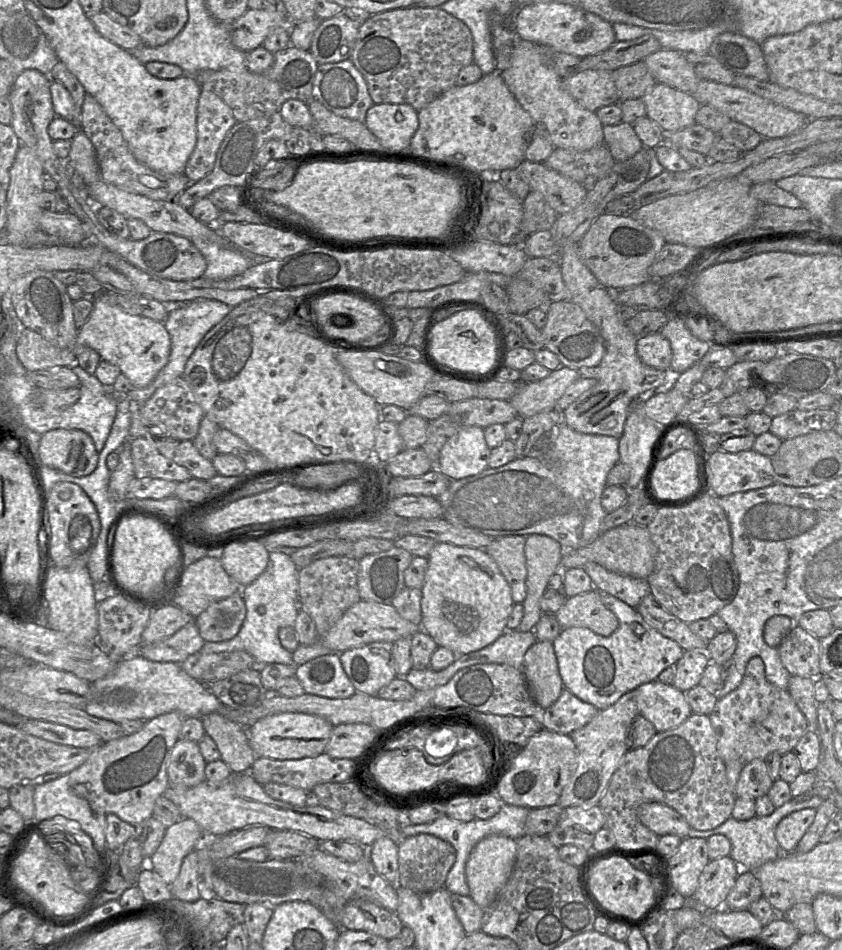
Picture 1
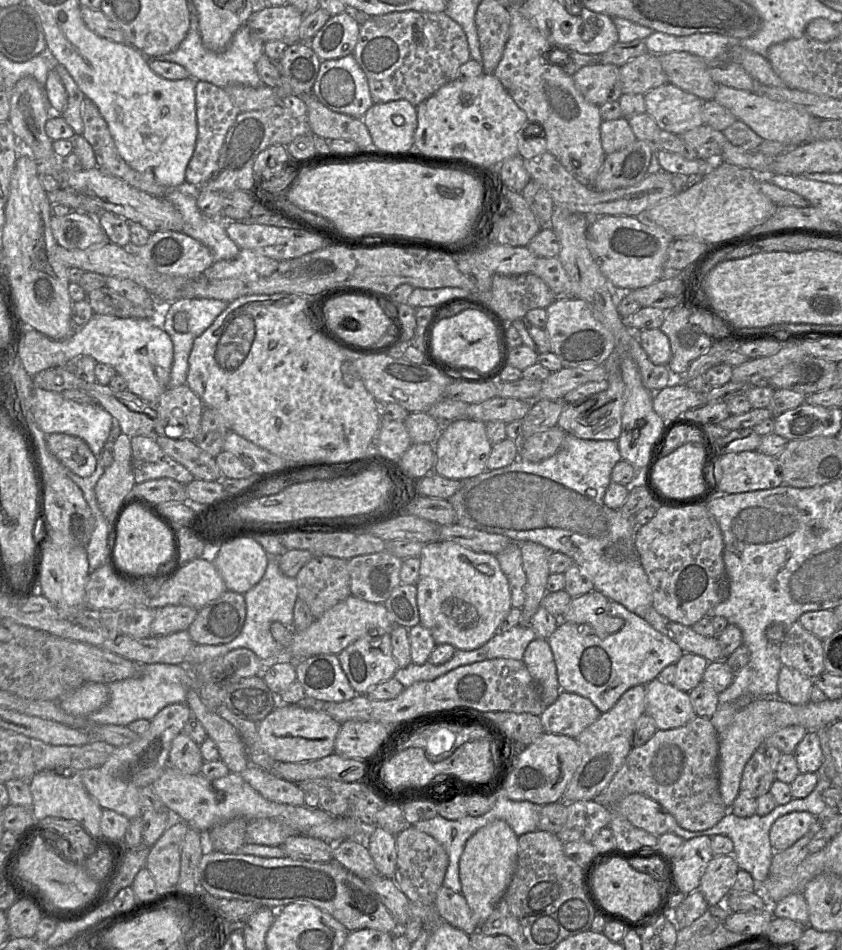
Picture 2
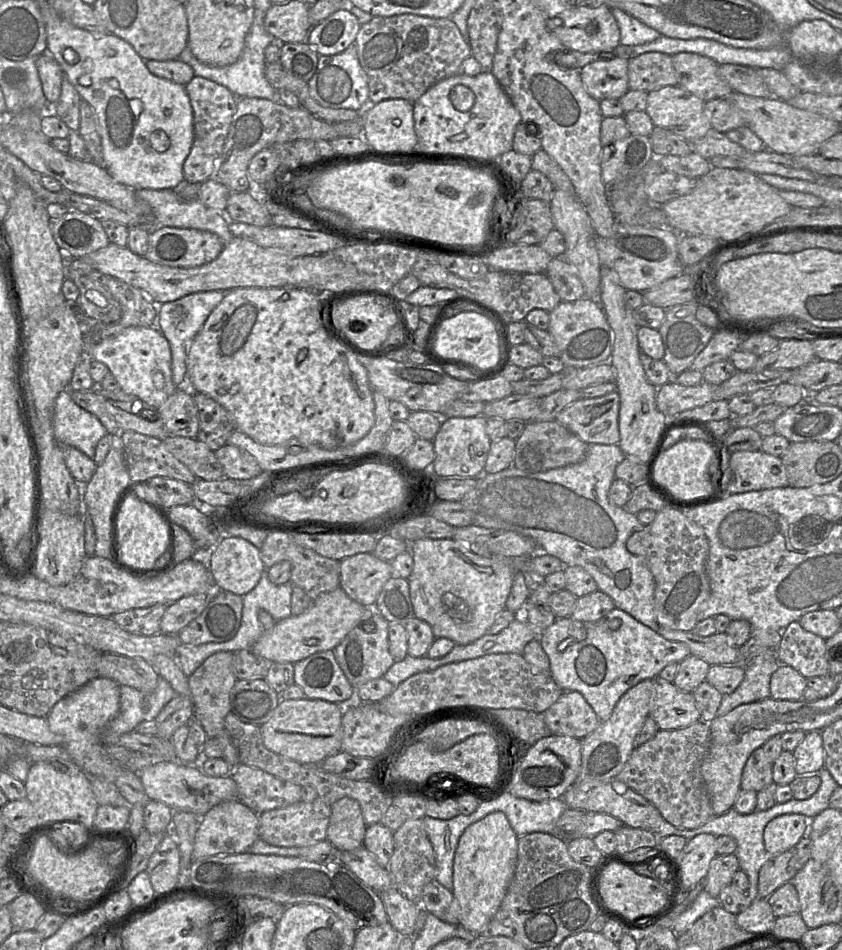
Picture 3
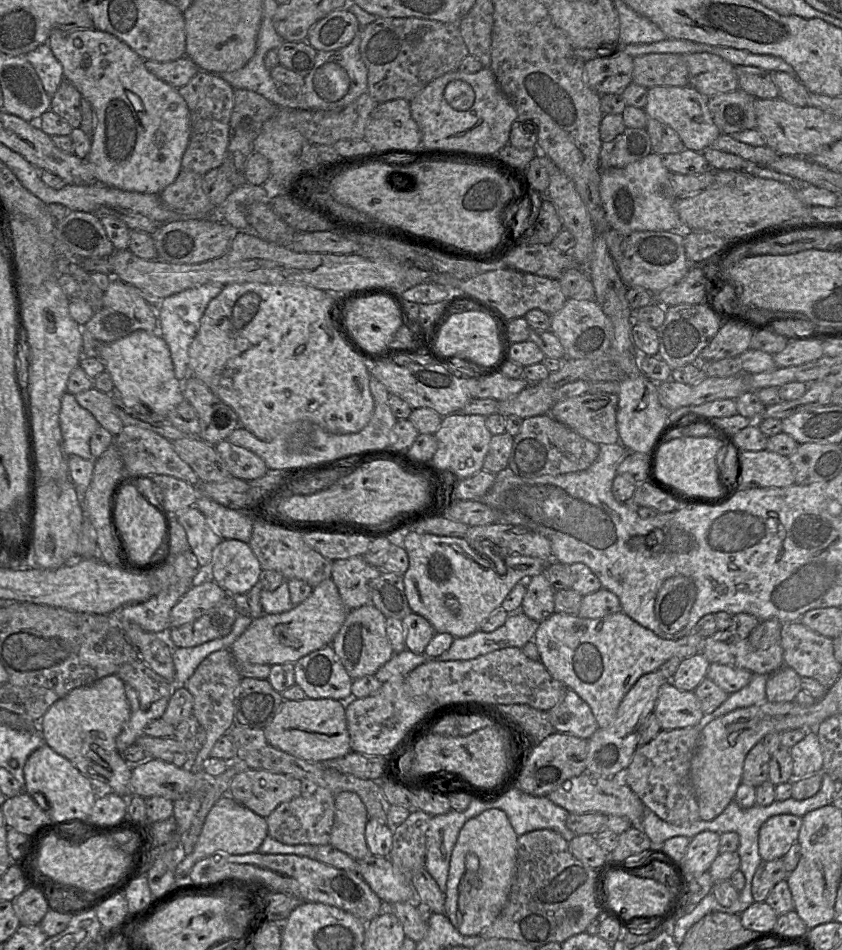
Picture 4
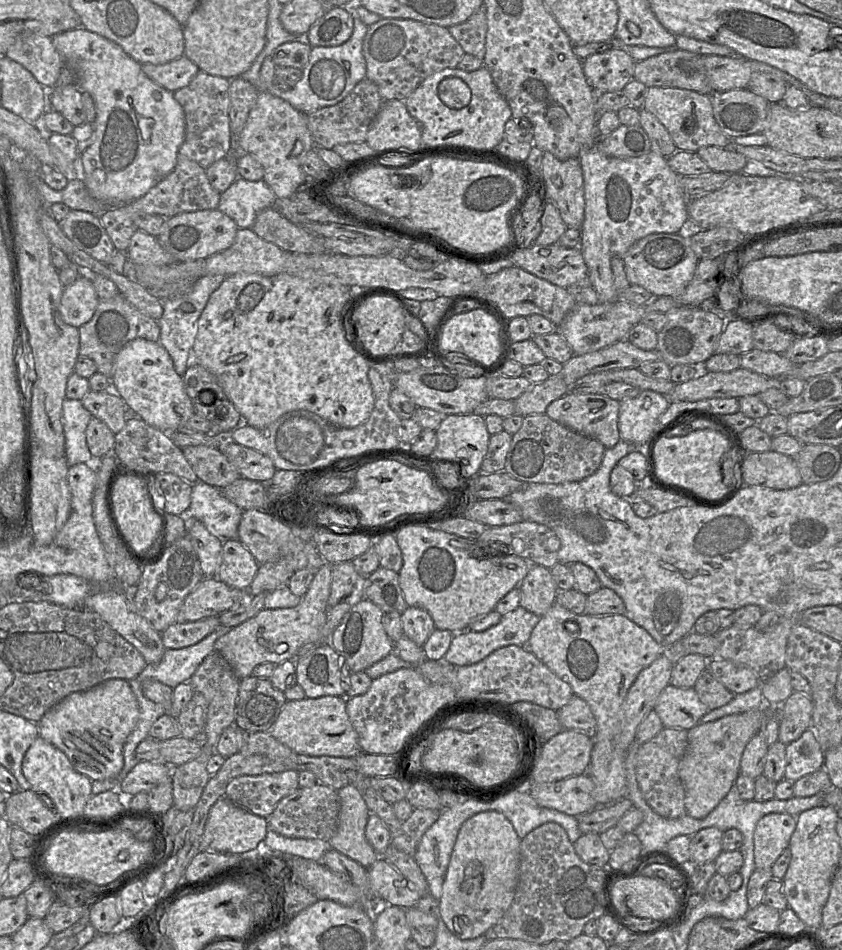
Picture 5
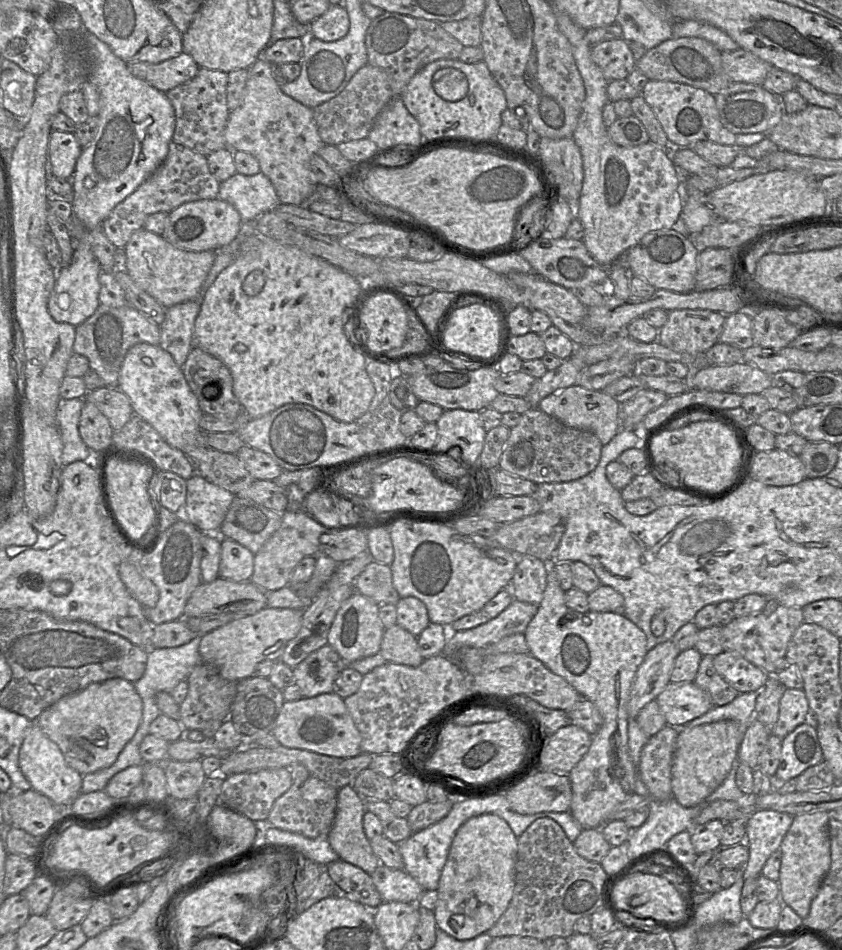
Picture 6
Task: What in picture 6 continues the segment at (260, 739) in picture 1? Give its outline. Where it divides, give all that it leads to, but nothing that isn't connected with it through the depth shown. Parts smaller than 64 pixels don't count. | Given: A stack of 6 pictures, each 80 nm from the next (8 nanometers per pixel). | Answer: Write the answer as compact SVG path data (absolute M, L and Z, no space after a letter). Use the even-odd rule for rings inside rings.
M334 692L312 698L285 701L272 730L281 746L312 751L338 758L351 758L362 752L362 738L344 699Z

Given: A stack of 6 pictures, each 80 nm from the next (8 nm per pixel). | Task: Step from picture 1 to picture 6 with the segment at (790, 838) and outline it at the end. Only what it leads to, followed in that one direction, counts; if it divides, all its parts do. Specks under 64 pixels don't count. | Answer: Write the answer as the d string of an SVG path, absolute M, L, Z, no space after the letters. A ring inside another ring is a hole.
M774 810L755 811L745 822L749 859L743 870L744 881L757 879L768 858L778 851L793 823L794 816Z

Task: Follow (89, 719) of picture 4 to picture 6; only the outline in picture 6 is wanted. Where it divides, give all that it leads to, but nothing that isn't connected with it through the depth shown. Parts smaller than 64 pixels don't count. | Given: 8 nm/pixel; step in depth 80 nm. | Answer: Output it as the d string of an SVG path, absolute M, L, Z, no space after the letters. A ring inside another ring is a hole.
M112 678L112 679L107 679L105 681L102 681L102 682L97 682L97 683L91 683L89 684L86 688L82 689L82 690L79 690L79 691L76 691L74 693L71 693L71 694L68 694L64 697L62 697L61 699L59 699L57 702L55 702L54 704L52 704L51 706L49 706L48 708L46 708L45 710L43 710L41 712L41 714L38 716L38 718L36 720L31 720L31 721L36 721L36 723L39 725L39 727L41 728L41 730L53 741L55 742L58 747L60 748L61 752L62 752L62 755L66 761L66 763L73 769L75 769L76 771L78 771L81 775L86 775L88 773L92 773L92 772L96 772L96 771L99 771L101 769L104 769L104 768L108 768L110 767L117 759L118 755L120 754L120 752L123 750L123 748L125 747L125 745L132 739L132 737L135 735L140 723L141 723L141 720L142 720L142 715L143 715L143 702L142 702L142 699L141 697L139 696L139 694L137 693L135 687L134 687L134 683L131 683L125 679L122 679L122 678Z

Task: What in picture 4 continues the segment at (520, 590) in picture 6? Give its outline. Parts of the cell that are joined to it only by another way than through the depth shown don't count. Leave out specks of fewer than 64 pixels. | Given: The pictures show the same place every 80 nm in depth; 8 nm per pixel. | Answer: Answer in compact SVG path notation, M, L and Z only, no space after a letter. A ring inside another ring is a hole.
M544 573L533 576L527 580L521 611L540 623L555 613L554 595L555 590Z

